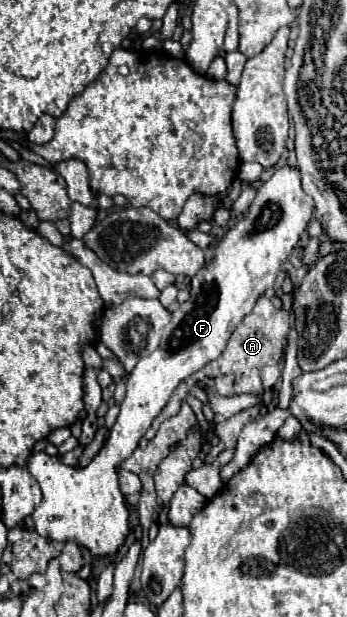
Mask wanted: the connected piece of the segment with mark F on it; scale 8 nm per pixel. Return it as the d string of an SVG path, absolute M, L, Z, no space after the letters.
M288 165L276 169L274 175L258 189L258 195L254 197L248 213L240 221L236 221L236 225L232 229L228 229L226 235L220 239L212 261L208 265L204 265L192 277L190 299L184 301L180 305L180 309L176 309L172 313L170 323L164 327L158 349L154 353L150 353L148 357L140 359L138 365L134 367L134 371L130 373L130 377L126 381L126 399L120 405L116 425L114 425L108 441L100 449L100 453L90 461L90 465L84 469L68 467L58 457L50 457L44 451L34 453L28 459L28 471L42 489L42 503L32 513L34 529L38 535L54 539L54 541L76 541L76 543L84 545L94 557L104 557L104 555L120 549L120 545L128 537L128 507L126 507L124 495L120 493L120 487L118 487L118 475L116 475L118 463L122 463L128 455L132 455L132 451L138 447L138 441L142 439L142 435L148 431L152 421L160 415L160 411L170 401L174 389L186 377L200 371L206 363L210 363L222 355L236 325L244 319L244 315L248 315L252 311L258 297L264 295L274 285L274 279L282 267L282 263L288 259L294 245L300 241L300 235L306 231L308 221L312 219L312 209L314 209L314 201L310 195L304 193L304 189L300 185L298 169L288 167Z

